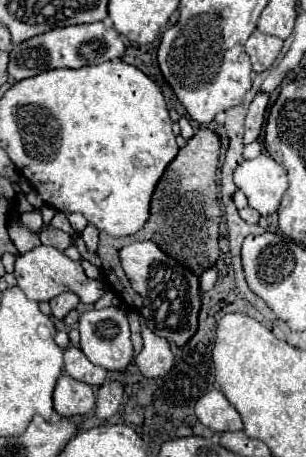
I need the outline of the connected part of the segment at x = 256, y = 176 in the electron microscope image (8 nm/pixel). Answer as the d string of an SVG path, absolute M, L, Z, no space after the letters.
M268 154L244 160L234 170L234 182L246 194L248 206L256 208L262 216L278 210L288 188L286 170Z

